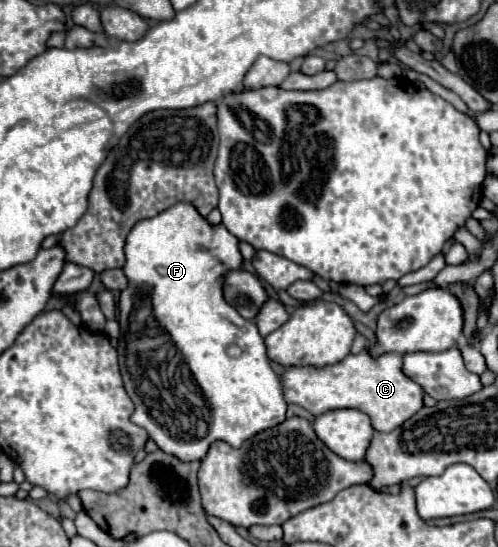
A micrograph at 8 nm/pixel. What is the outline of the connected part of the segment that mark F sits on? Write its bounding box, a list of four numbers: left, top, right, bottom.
[117,203,287,461]

